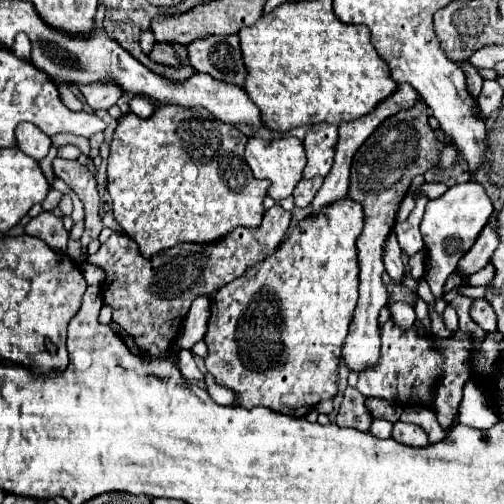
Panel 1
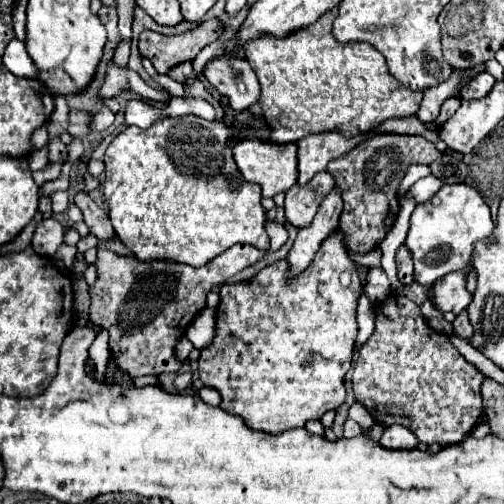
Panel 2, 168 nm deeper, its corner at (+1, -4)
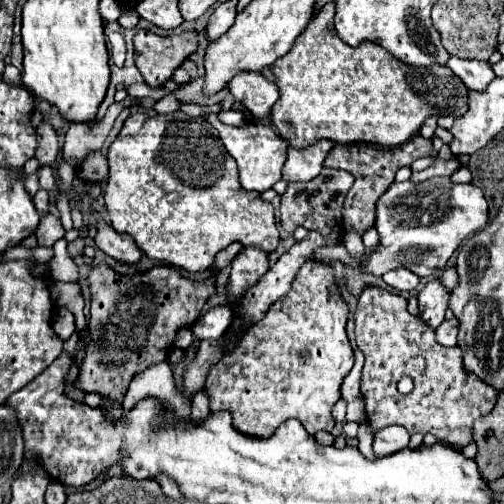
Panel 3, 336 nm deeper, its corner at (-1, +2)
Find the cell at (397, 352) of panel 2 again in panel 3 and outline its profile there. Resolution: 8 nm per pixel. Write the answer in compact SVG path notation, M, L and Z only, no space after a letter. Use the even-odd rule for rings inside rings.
M367 287L359 299L355 309L355 343L365 353L365 365L361 371L361 395L365 401L367 423L373 431L381 431L389 425L401 425L413 433L431 433L441 443L447 443L455 449L463 449L473 441L473 421L491 413L497 401L497 393L489 389L483 381L477 381L471 373L461 369L461 349L457 347L441 347L435 341L435 331L429 329L421 319L407 313L407 299L395 293L389 293L379 287ZM403 375L411 375L415 381L415 389L409 395L401 395L397 391L397 381Z

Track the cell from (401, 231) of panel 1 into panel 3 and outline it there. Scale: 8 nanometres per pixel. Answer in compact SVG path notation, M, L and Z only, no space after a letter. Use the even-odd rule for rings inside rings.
M393 269L393 271L385 273L383 281L385 281L387 285L391 285L393 289L397 289L399 293L403 293L403 291L413 291L413 289L417 289L417 285L419 285L419 277L417 277L415 273L409 273L407 269Z

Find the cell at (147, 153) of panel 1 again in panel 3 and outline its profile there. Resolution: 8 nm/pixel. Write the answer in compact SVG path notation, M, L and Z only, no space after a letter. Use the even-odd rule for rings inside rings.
M133 113L109 145L107 161L109 181L105 185L105 207L111 227L117 233L131 235L149 259L171 263L189 273L201 273L211 269L213 257L231 243L261 247L267 253L279 245L273 205L263 201L257 191L245 191L241 187L235 159L225 151L217 131L203 117L175 121L167 115Z

